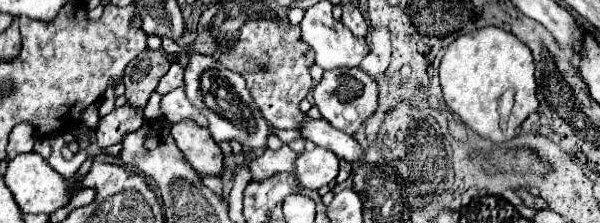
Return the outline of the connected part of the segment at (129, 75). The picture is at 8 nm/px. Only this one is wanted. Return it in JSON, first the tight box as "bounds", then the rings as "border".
{"bounds":[124,48,170,108],"border":[[[146,48],[138,54],[124,70],[124,84],[126,84],[126,98],[132,106],[144,108],[150,94],[156,90],[160,78],[170,68],[170,58],[166,56],[164,48],[150,50]]]}

